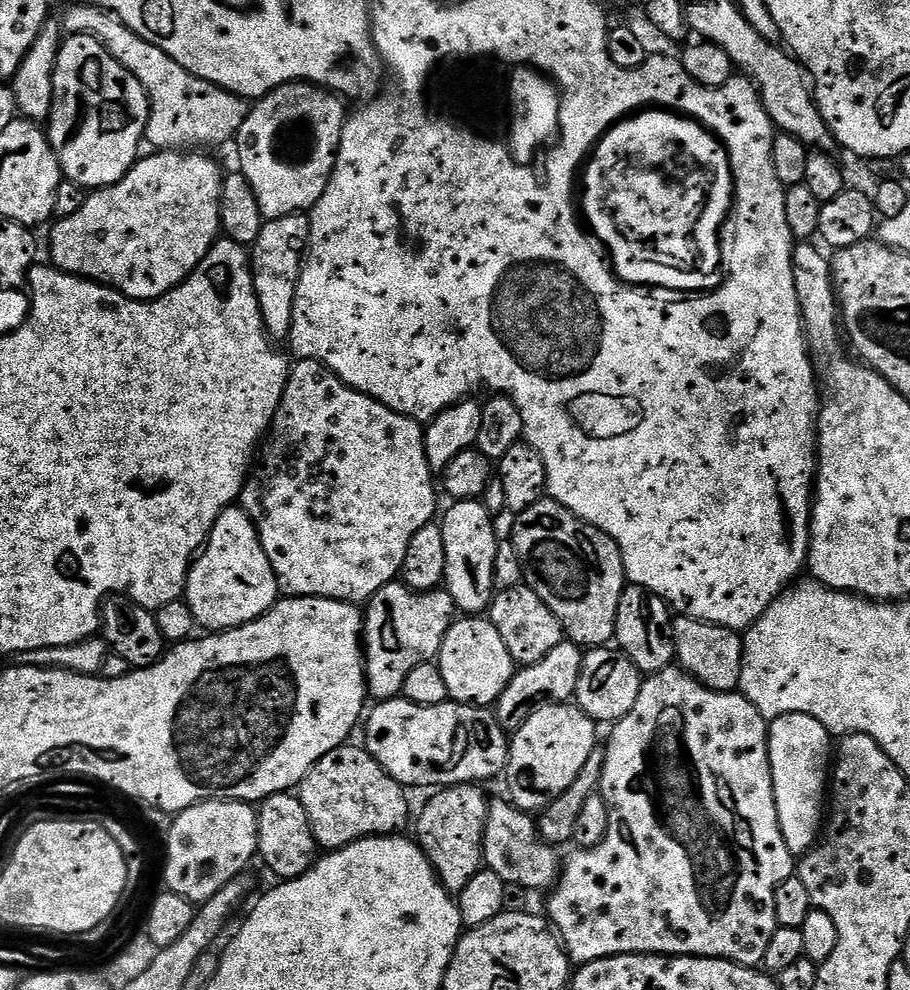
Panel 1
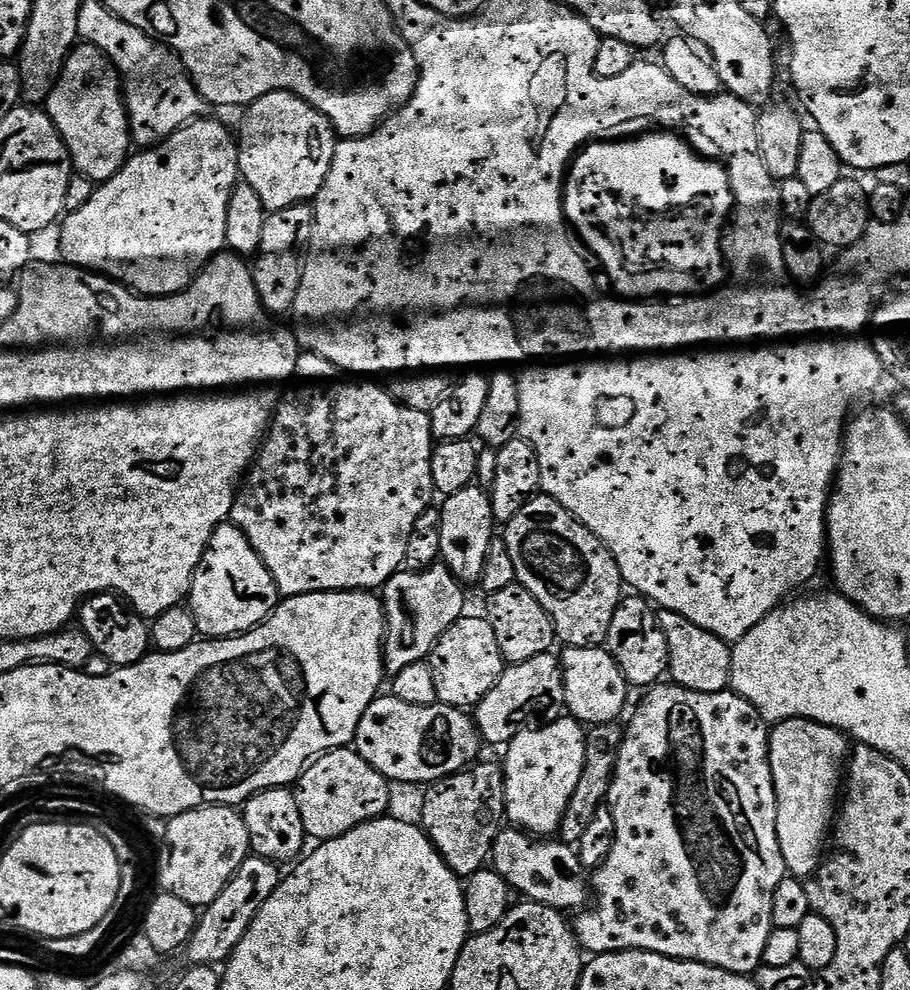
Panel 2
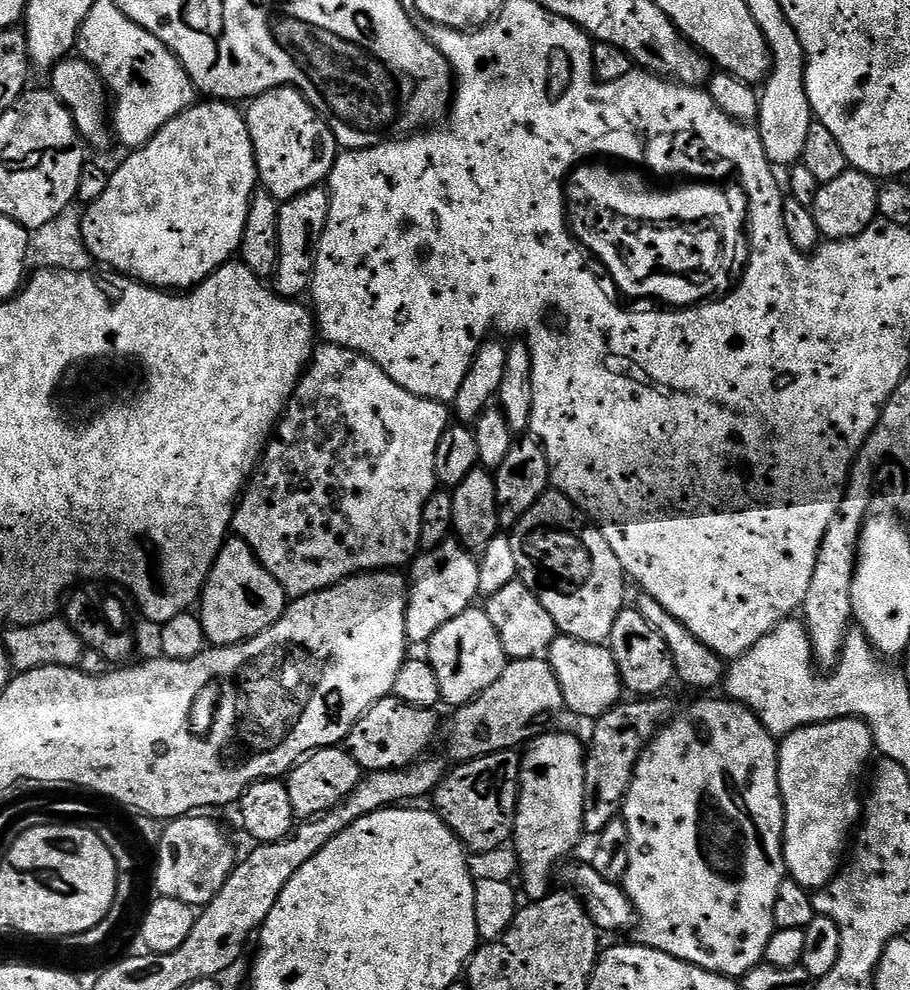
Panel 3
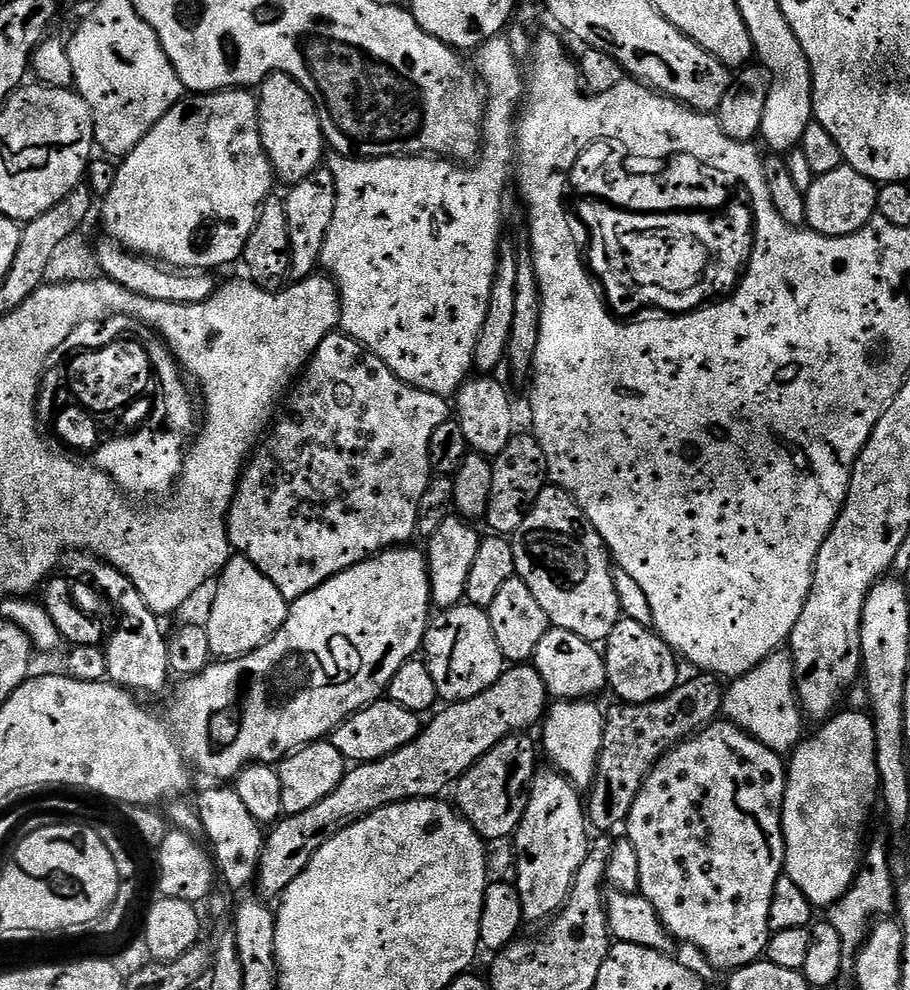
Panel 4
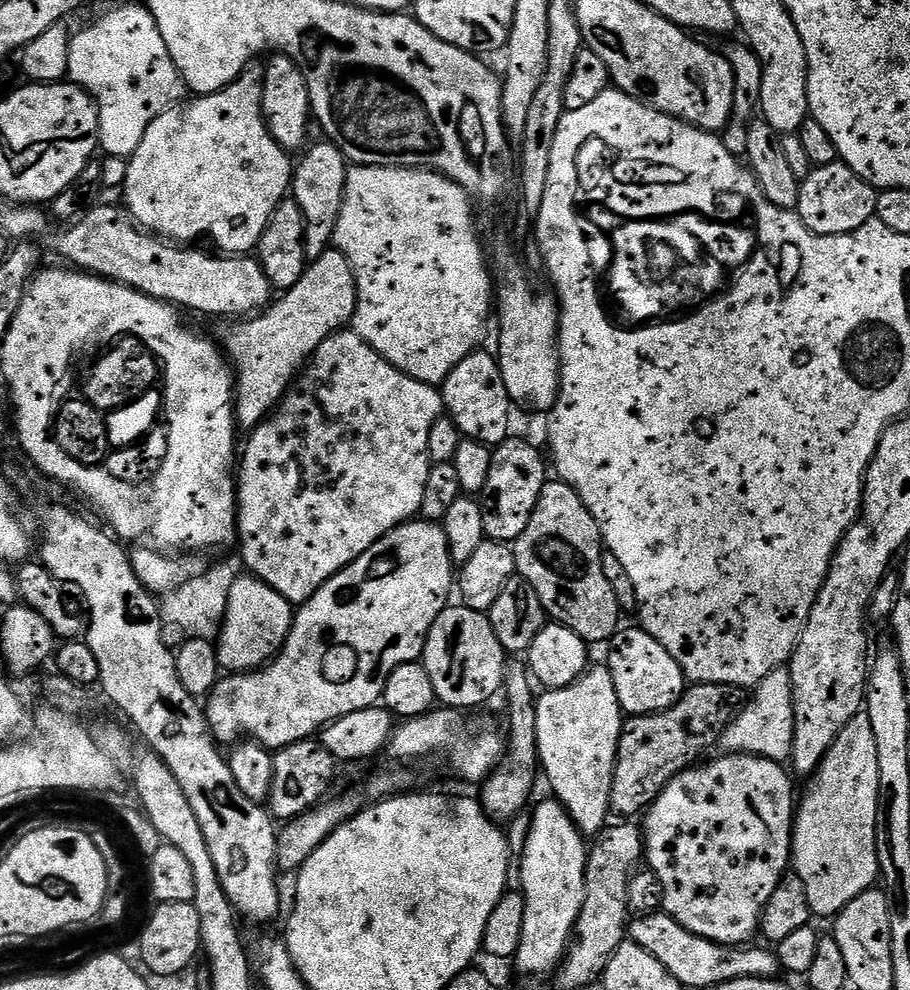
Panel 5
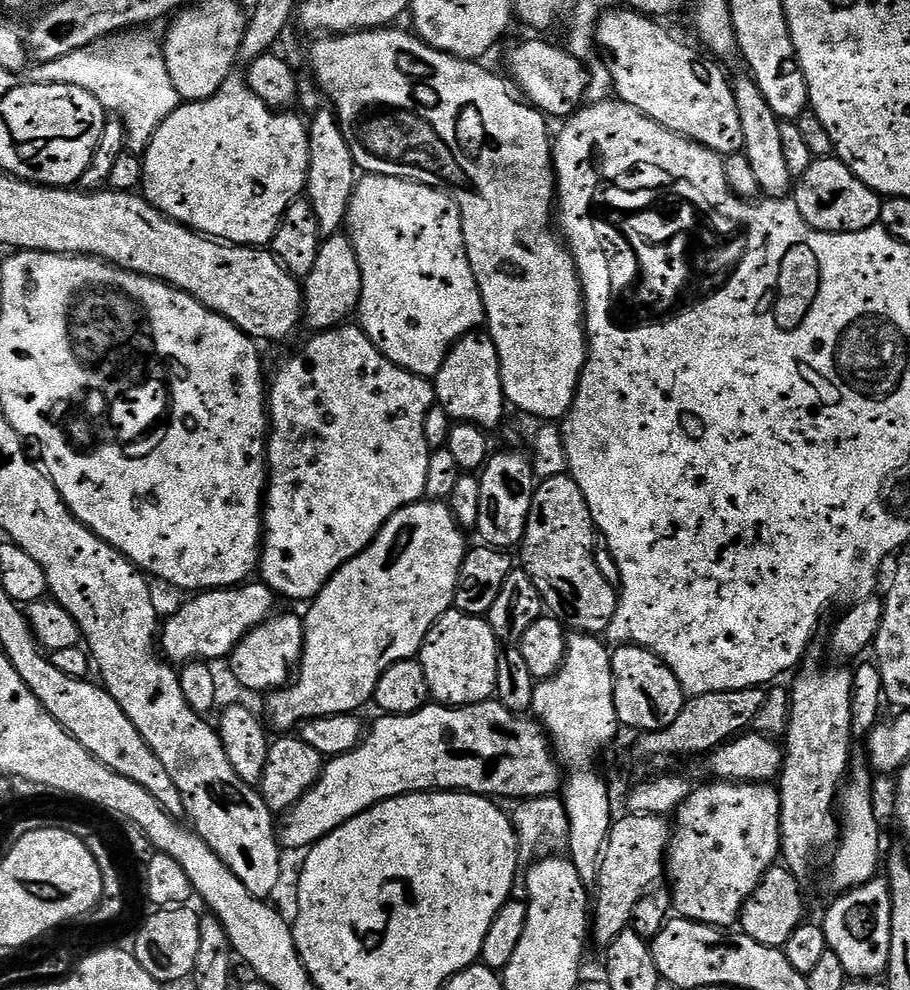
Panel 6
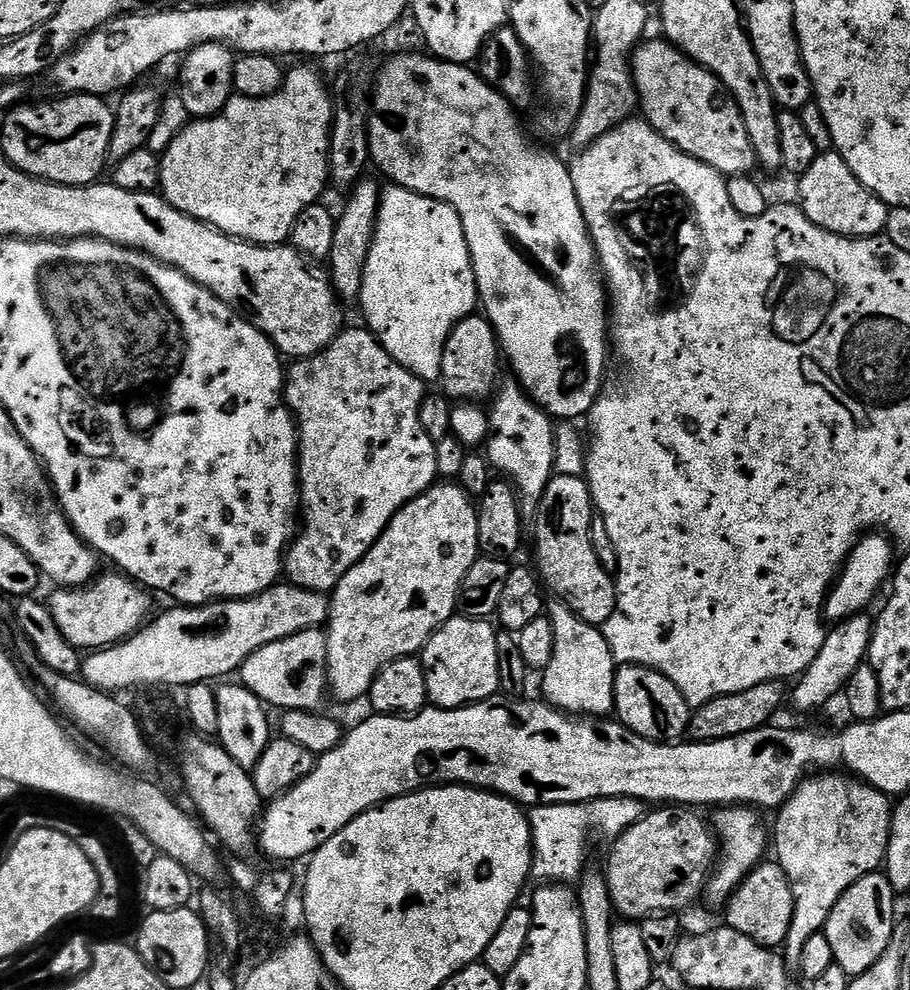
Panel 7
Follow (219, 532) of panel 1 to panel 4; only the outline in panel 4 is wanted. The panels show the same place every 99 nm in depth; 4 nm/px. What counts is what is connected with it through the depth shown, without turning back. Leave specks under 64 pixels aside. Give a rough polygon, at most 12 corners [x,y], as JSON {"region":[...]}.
{"region":[[239,554],[215,581],[213,657],[237,660],[286,622],[289,601]]}

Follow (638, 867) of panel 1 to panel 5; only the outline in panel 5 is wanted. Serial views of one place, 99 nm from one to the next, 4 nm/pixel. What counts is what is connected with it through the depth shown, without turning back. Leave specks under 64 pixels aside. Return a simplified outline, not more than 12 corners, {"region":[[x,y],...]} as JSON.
{"region":[[687,768],[642,816],[662,908],[744,946],[790,868],[793,777]]}

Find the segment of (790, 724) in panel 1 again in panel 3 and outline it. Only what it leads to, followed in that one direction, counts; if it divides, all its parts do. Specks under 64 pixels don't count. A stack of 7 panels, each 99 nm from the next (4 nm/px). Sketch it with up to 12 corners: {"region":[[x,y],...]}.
{"region":[[827,720],[778,747],[784,867],[835,878],[874,756],[865,720]]}

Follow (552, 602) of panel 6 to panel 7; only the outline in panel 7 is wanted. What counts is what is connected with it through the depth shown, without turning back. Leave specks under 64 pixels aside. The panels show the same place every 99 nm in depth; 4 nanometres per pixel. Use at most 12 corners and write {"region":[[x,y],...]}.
{"region":[[553,475],[535,571],[578,618],[602,626],[616,582],[590,538],[583,475]]}

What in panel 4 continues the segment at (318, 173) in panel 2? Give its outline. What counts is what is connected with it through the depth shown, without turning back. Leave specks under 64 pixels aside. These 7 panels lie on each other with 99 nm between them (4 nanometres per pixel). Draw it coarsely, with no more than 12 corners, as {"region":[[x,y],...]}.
{"region":[[285,72],[258,88],[277,181],[302,182],[326,153],[318,110]]}

